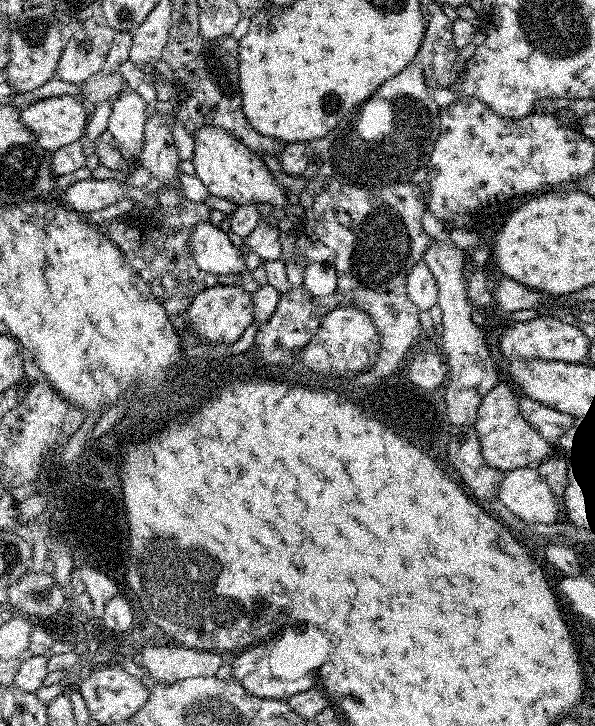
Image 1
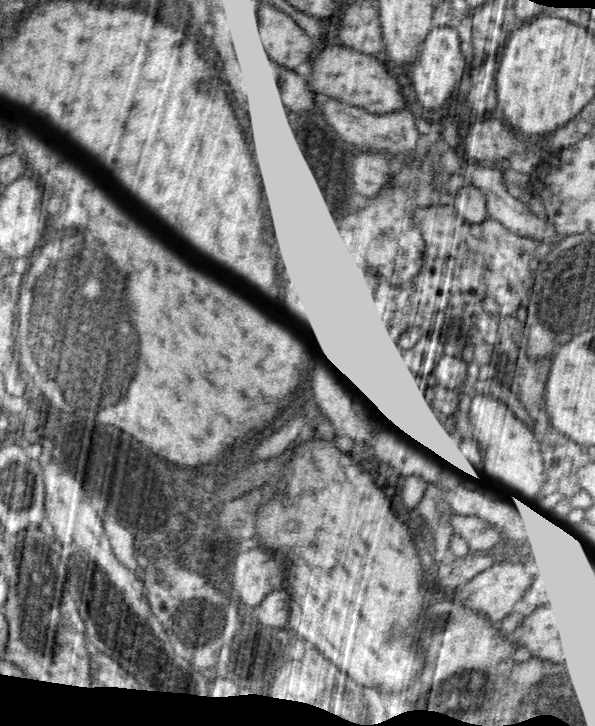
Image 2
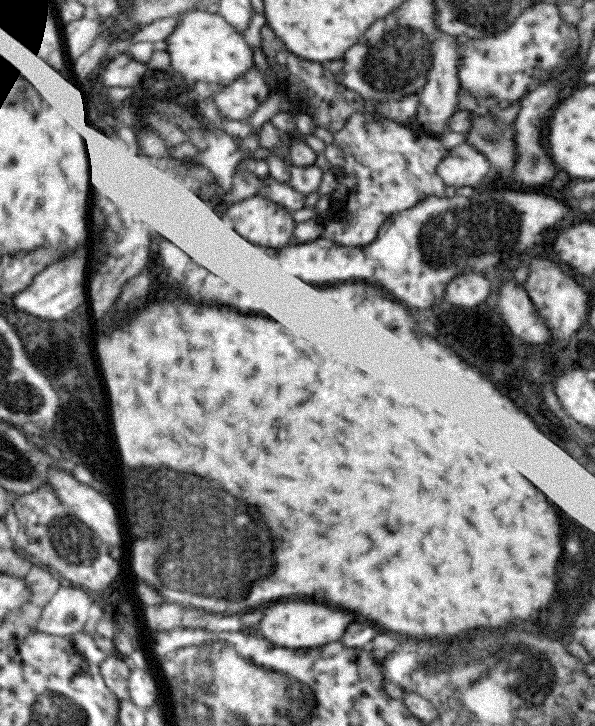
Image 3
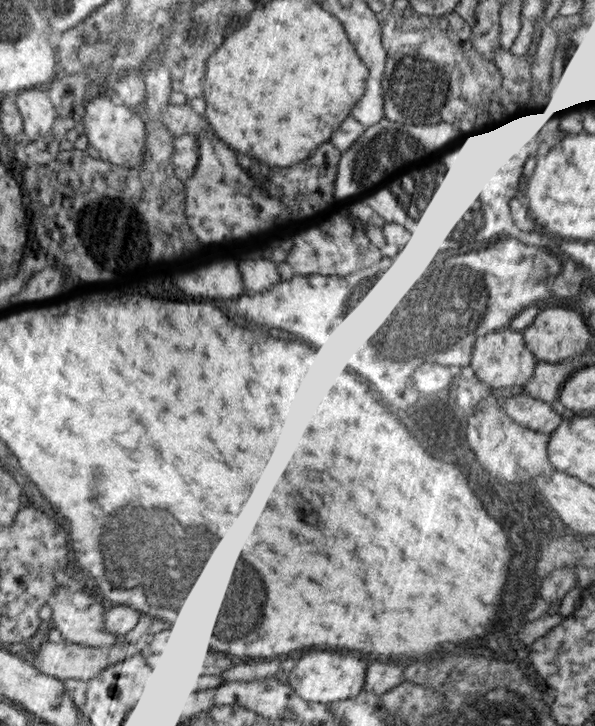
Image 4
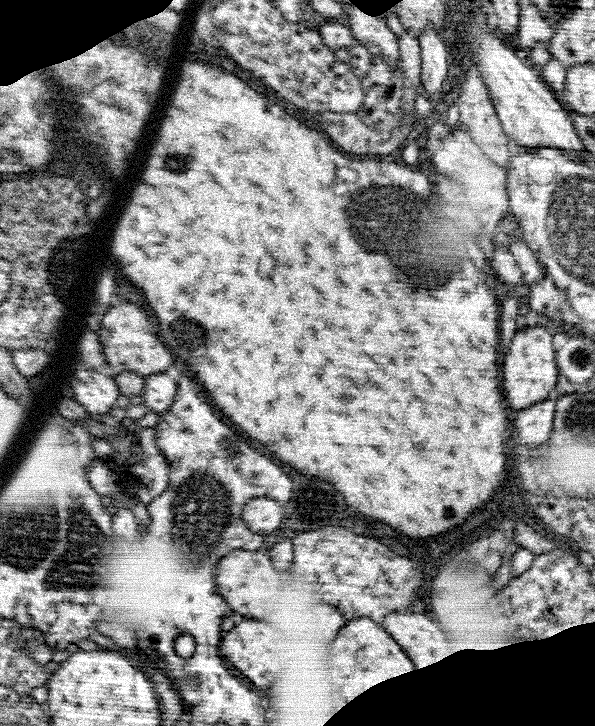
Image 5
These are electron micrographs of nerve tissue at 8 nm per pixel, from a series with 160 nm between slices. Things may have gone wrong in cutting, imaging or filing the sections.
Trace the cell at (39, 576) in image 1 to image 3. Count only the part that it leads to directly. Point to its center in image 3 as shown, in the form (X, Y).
(73, 551)

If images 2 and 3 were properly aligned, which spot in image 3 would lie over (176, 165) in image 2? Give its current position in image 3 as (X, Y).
(441, 465)

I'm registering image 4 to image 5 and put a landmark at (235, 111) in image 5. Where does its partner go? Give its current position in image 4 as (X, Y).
(12, 422)

